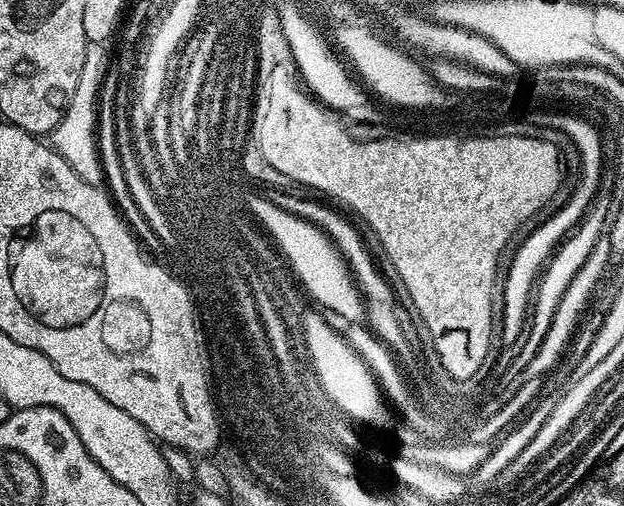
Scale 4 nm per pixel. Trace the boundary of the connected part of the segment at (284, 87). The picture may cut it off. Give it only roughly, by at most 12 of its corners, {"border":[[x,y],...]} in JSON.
{"border":[[256,43],[251,139],[377,234],[429,343],[474,378],[495,263],[556,145],[360,143]]}

